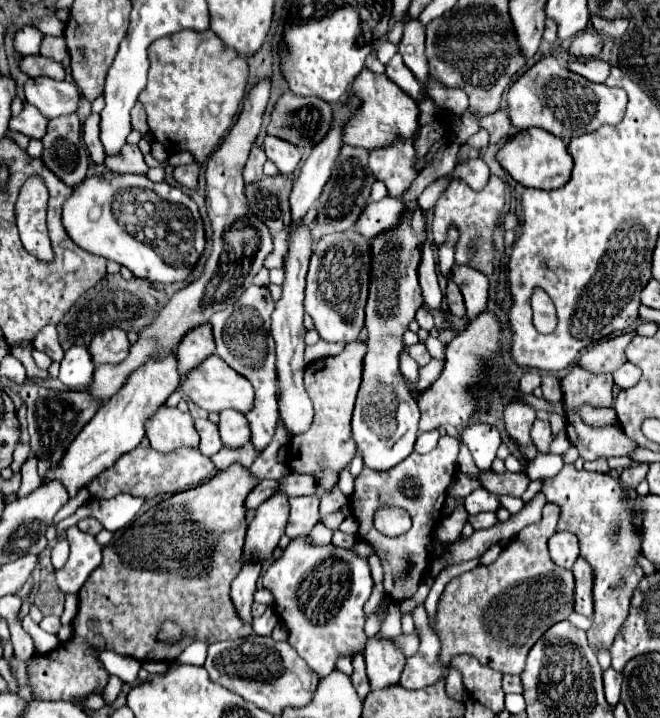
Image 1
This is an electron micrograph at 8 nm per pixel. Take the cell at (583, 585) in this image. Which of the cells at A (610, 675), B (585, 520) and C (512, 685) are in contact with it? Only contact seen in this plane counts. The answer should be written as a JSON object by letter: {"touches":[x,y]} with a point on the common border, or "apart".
{"A":"apart","B":{"touches":[592,582]},"C":"apart"}

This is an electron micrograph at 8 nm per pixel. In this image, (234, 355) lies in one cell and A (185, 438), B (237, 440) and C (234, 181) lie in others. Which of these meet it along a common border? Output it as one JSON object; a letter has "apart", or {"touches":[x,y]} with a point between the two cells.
{"A":"apart","B":{"touches":[249,425]},"C":{"touches":[229,305]}}

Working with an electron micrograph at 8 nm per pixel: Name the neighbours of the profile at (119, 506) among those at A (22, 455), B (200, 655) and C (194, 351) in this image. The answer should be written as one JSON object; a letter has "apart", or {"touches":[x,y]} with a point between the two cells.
{"A":"apart","B":"apart","C":"apart"}

